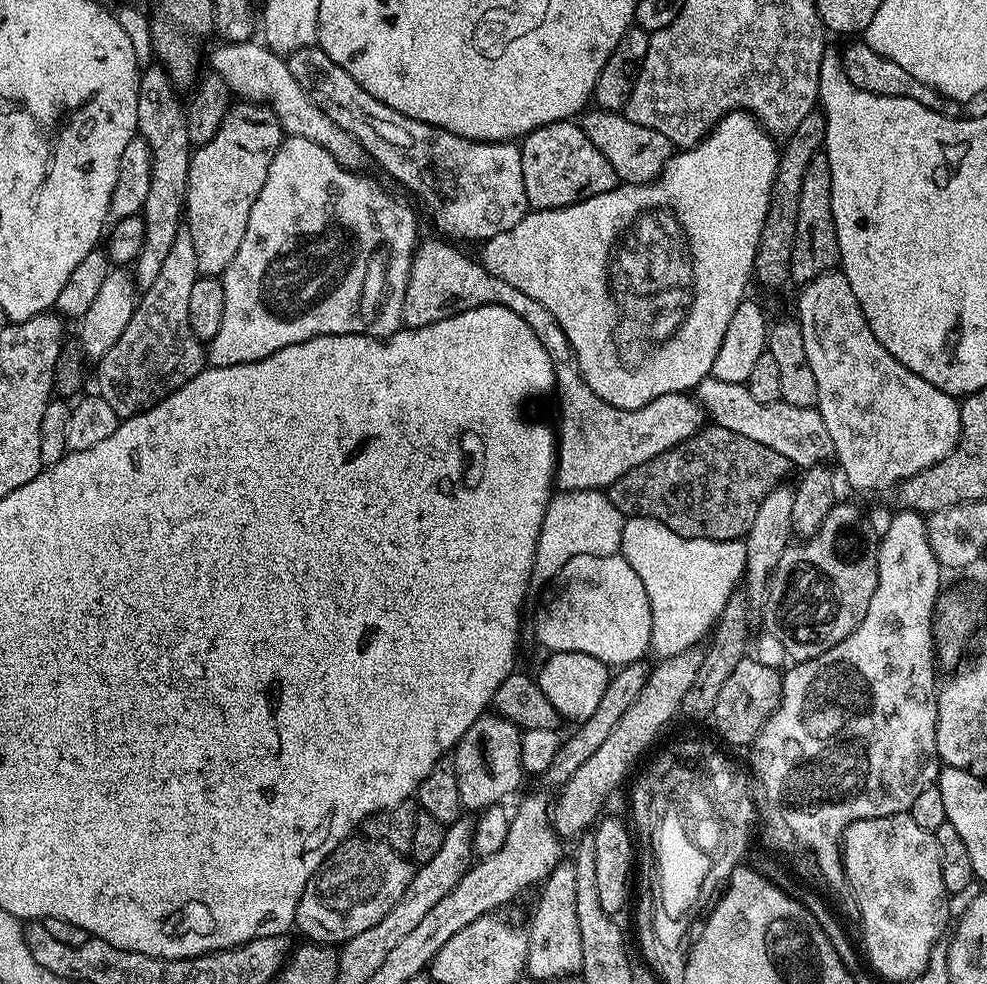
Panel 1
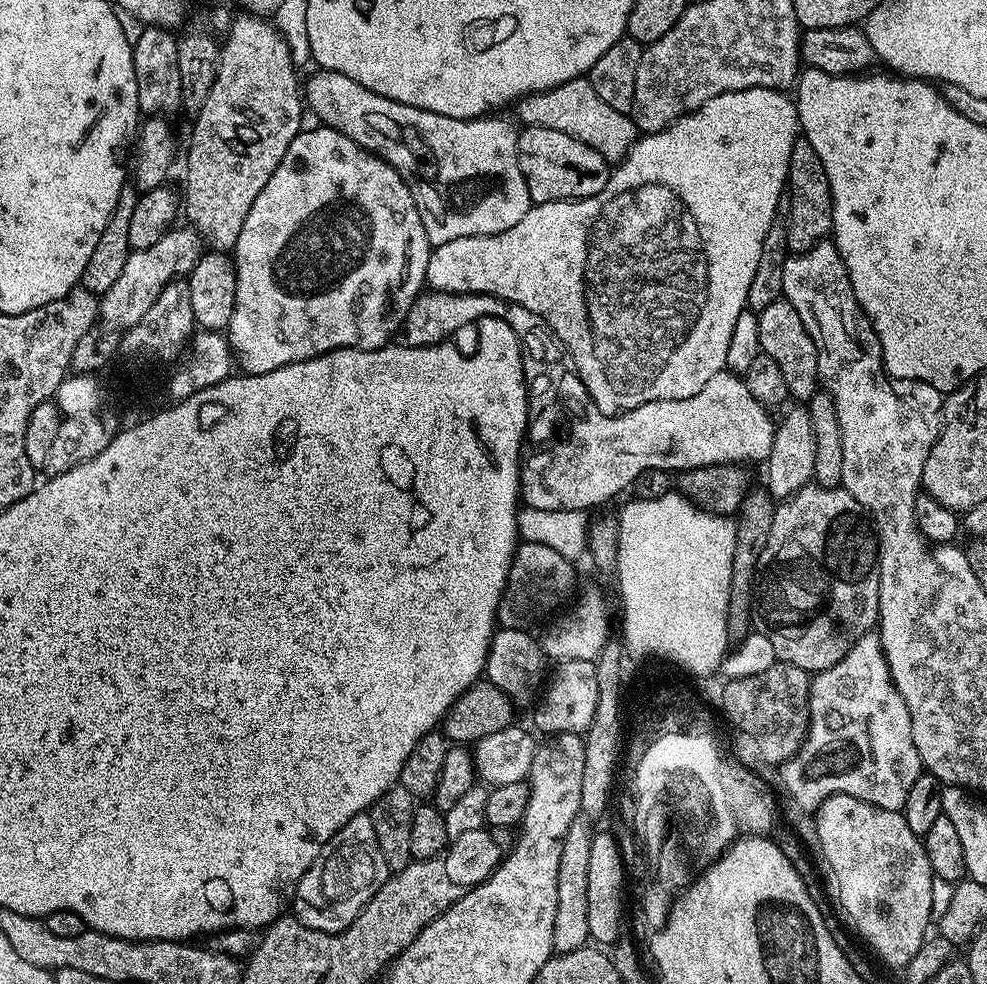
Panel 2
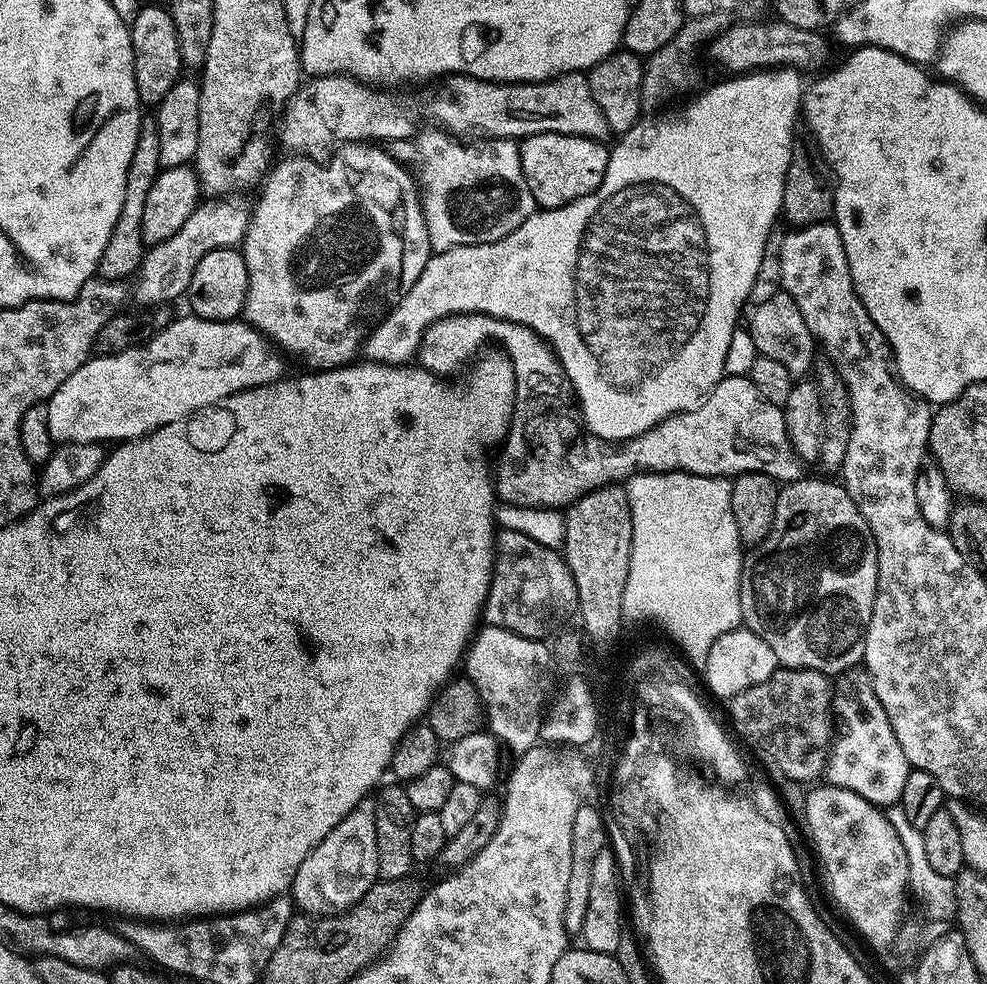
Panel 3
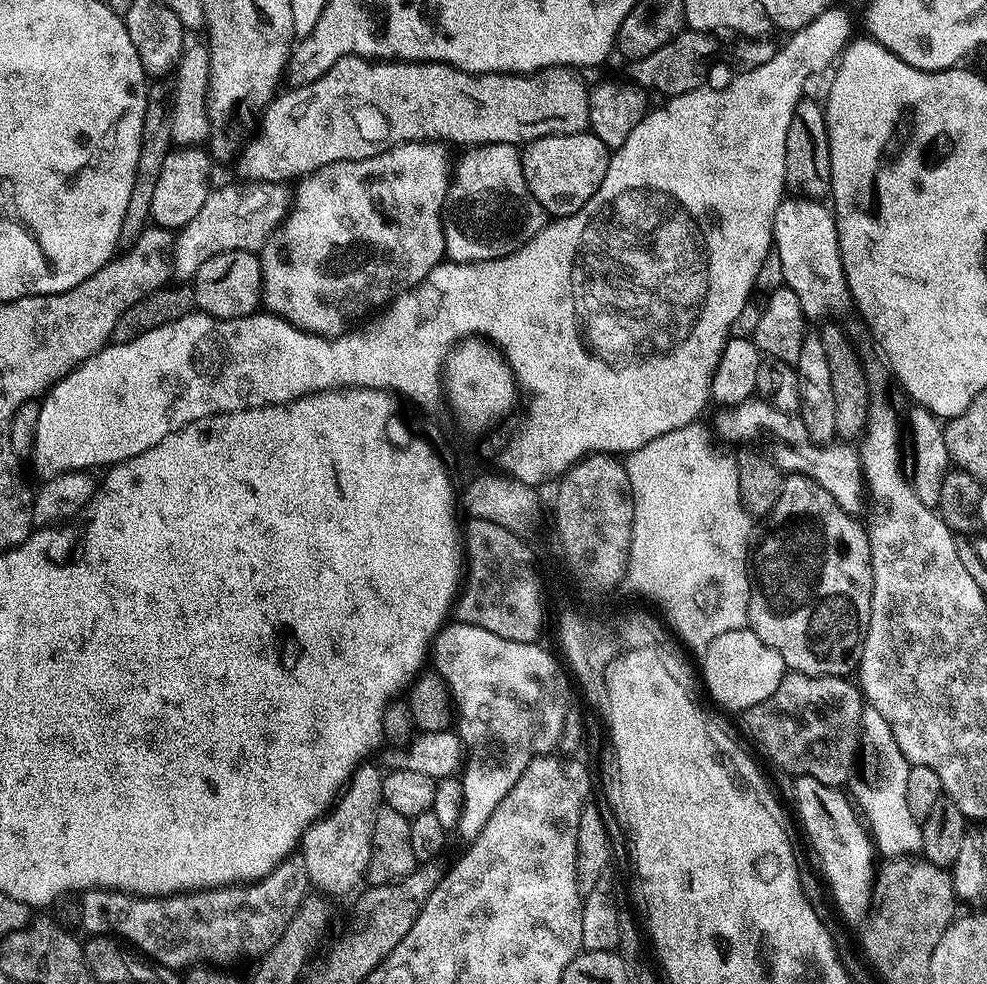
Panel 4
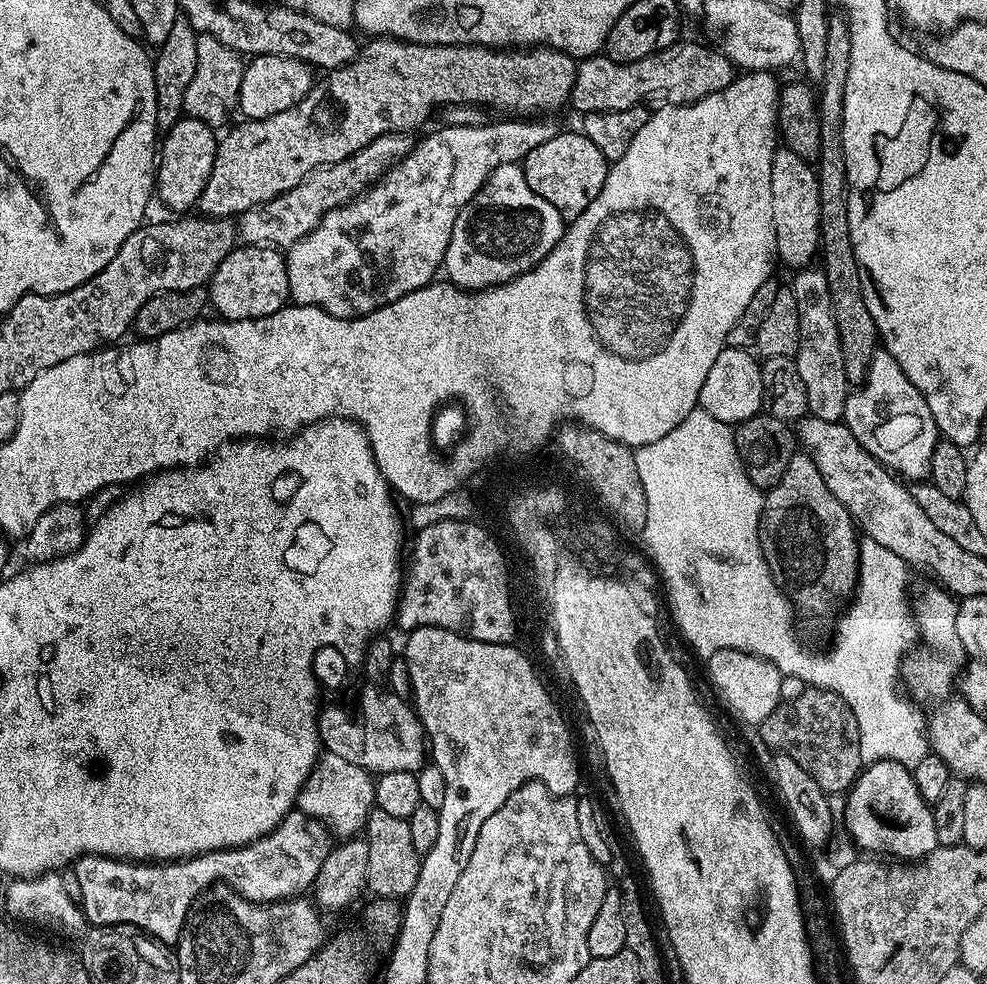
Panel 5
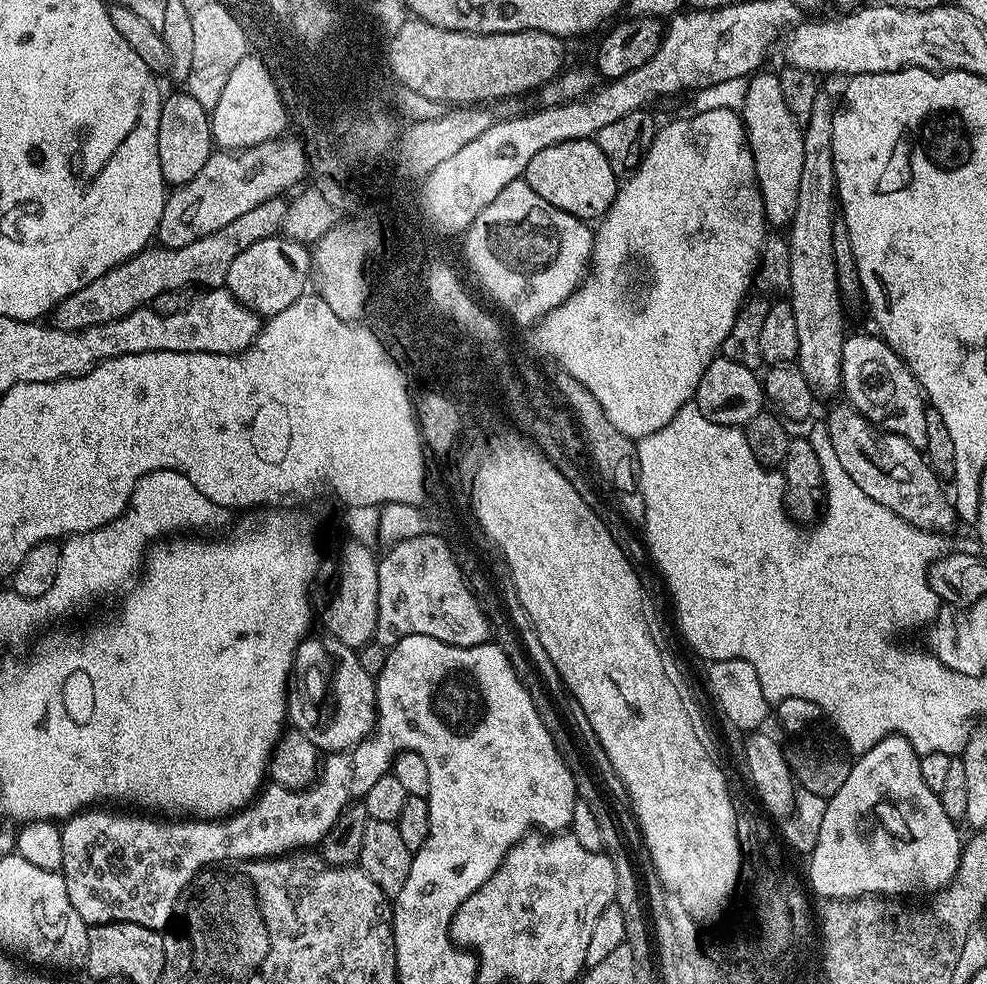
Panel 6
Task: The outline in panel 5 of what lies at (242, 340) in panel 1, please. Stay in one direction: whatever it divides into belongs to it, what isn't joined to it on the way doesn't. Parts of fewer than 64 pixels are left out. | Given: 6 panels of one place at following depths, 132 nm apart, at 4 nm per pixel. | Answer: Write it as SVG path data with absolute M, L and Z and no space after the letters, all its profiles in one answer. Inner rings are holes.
M500 118L497 120L500 120L497 124L489 122L478 126L438 127L437 132L430 133L425 140L417 139L413 143L412 149L406 154L406 158L399 160L389 172L385 172L375 184L369 186L352 203L343 204L327 212L317 228L310 230L310 234L306 234L306 238L302 238L293 248L287 249L289 297L297 304L326 310L326 314L330 314L334 318L357 320L360 316L370 314L376 308L393 304L398 298L433 283L435 276L432 275L436 271L438 273L441 271L444 255L450 242L450 234L454 230L454 222L458 218L462 206L466 206L466 202L470 202L470 198L474 198L474 194L478 194L478 190L484 185L493 168L507 164L520 164L526 158L526 154L530 154L530 150L534 150L534 146L542 146L542 142L550 142L550 138L554 138L558 131L557 125L552 125L548 121L551 119L548 118Z

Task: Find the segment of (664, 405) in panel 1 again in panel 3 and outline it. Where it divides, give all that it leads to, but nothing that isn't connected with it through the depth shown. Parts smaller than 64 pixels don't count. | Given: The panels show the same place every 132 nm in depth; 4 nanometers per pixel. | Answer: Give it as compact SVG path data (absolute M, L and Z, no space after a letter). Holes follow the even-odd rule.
M458 312L453 315L442 318L438 322L432 324L426 331L420 343L418 353L419 367L425 368L427 372L432 373L437 378L448 378L451 372L456 372L483 344L501 344L503 355L513 364L514 356L522 356L522 346L538 346L540 337L535 332L531 332L529 328L521 324L515 324L509 320L499 320L493 316L487 316L481 312ZM725 376L718 386L698 406L689 412L666 418L658 426L646 430L632 440L620 443L603 440L596 436L596 444L588 446L588 454L594 454L594 460L574 460L574 462L532 462L528 452L526 456L518 454L516 440L510 439L510 444L502 444L500 465L494 470L494 492L505 504L520 506L536 506L539 508L567 509L578 498L585 496L594 488L606 484L627 481L628 477L641 470L651 472L689 472L695 476L722 476L735 478L742 472L761 472L771 476L777 482L799 480L805 475L805 461L792 444L788 433L788 423L784 417L785 411L781 405L766 402L762 394L758 394L758 386L748 376Z

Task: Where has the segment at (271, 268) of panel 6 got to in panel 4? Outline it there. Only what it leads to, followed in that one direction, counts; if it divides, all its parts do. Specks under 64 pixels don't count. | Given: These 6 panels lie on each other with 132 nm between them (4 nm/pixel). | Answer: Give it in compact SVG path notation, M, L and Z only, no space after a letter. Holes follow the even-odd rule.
M230 250L222 254L214 254L214 258L206 258L206 262L198 266L190 283L196 295L196 308L214 318L233 320L250 316L262 304L264 278L260 257L254 252Z

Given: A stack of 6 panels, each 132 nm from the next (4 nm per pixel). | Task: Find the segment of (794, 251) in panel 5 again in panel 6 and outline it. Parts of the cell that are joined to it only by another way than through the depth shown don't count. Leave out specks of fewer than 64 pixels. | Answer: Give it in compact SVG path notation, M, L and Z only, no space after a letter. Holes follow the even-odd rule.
M760 70L748 81L748 89L742 107L744 127L748 129L748 145L754 158L756 184L760 187L760 197L764 203L764 219L781 230L787 229L794 218L794 206L798 206L798 182L802 178L802 146L804 130L801 121L790 114L790 106L786 106L786 98L782 98L780 77L775 71Z

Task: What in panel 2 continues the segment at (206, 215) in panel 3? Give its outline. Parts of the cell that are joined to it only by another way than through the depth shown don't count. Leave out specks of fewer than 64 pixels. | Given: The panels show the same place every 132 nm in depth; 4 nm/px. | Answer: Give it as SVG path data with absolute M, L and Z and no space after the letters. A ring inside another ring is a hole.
M191 226L173 227L154 246L146 246L146 250L138 250L126 258L126 266L122 266L122 274L114 281L114 286L99 297L99 319L109 328L127 330L133 328L154 306L154 298L162 294L162 290L181 274L192 271L192 267L200 261L202 241L195 228Z

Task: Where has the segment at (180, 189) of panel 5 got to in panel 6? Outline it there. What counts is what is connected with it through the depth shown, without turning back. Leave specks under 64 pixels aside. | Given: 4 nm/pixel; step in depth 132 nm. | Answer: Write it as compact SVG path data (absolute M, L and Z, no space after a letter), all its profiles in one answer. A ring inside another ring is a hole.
M180 90L173 96L165 95L160 106L158 118L158 162L165 185L179 186L190 182L202 166L212 157L214 141L212 138L212 118L209 109L198 102L187 90Z

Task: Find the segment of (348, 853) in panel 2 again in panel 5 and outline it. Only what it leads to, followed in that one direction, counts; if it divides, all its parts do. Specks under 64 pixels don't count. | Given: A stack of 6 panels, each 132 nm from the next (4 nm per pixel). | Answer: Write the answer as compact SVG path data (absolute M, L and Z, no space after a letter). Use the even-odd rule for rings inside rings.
M327 750L321 751L316 765L310 770L306 782L296 799L296 808L322 821L336 838L351 838L363 833L364 823L376 803L376 782L373 773L346 762L346 758Z

